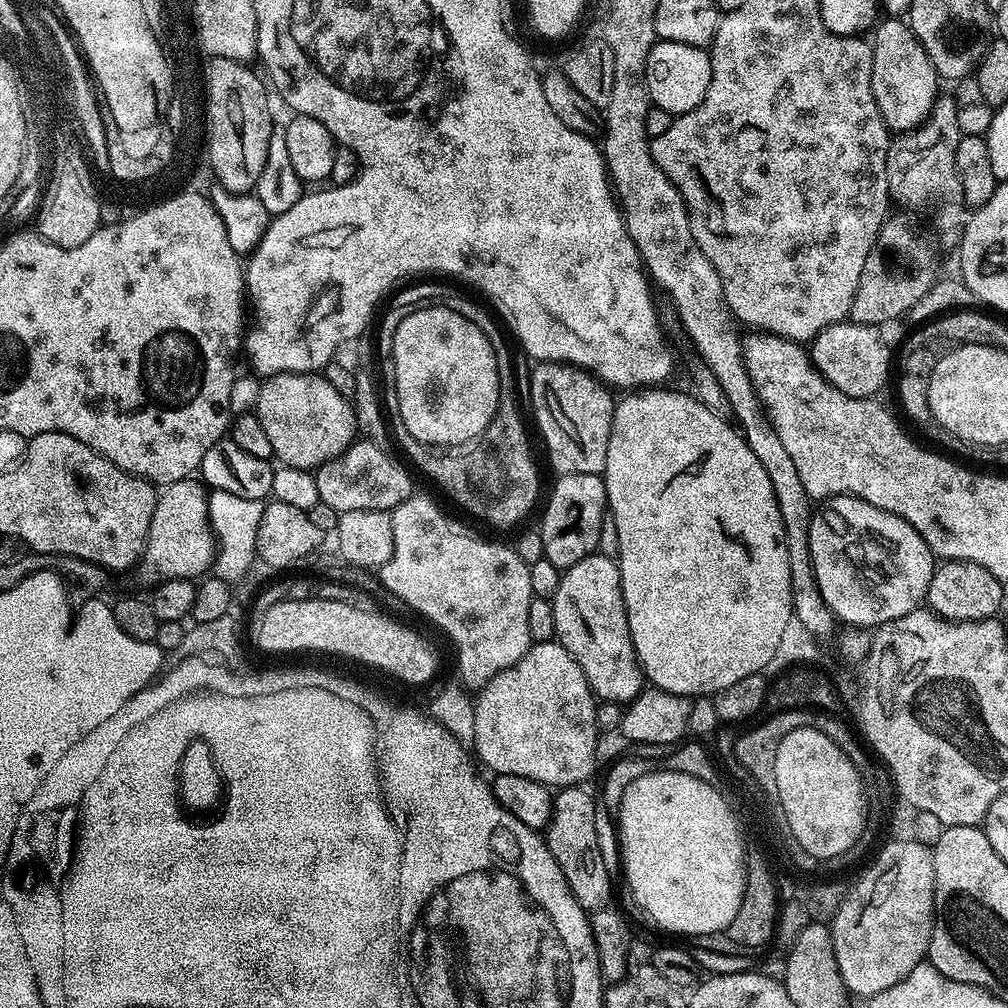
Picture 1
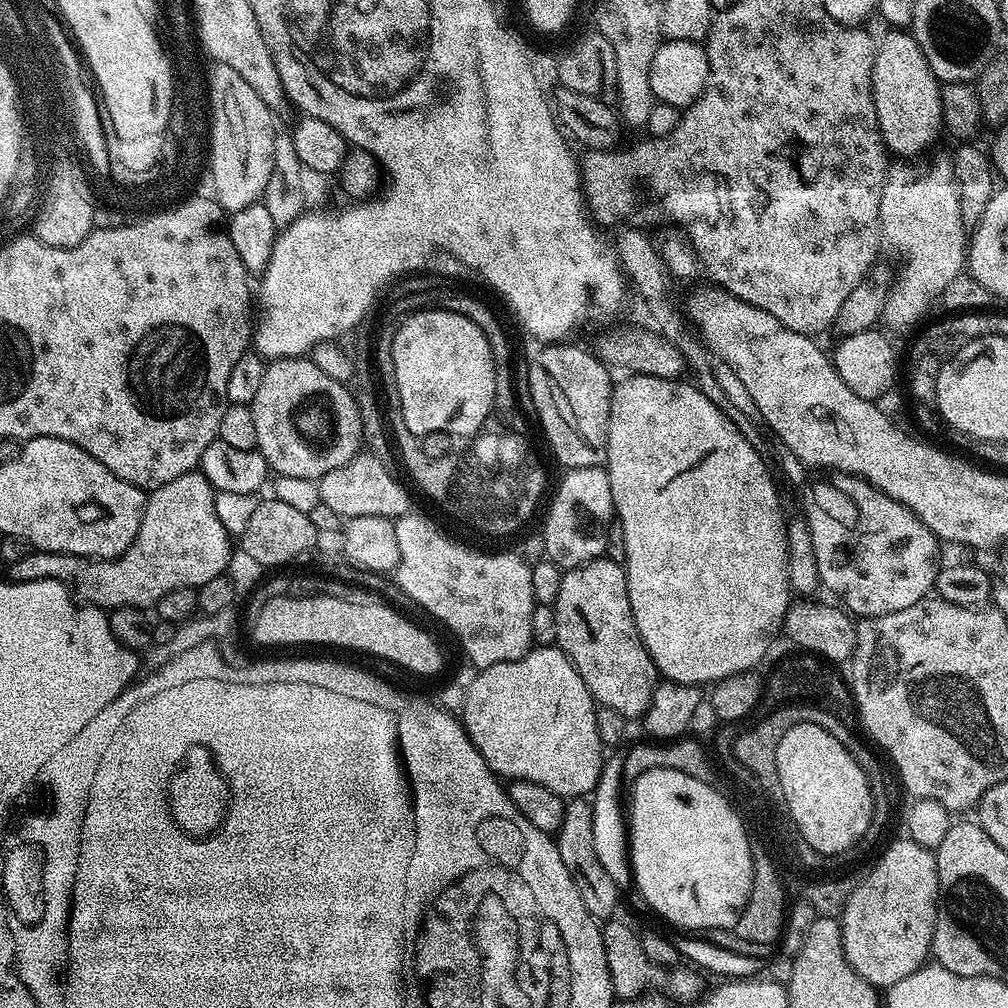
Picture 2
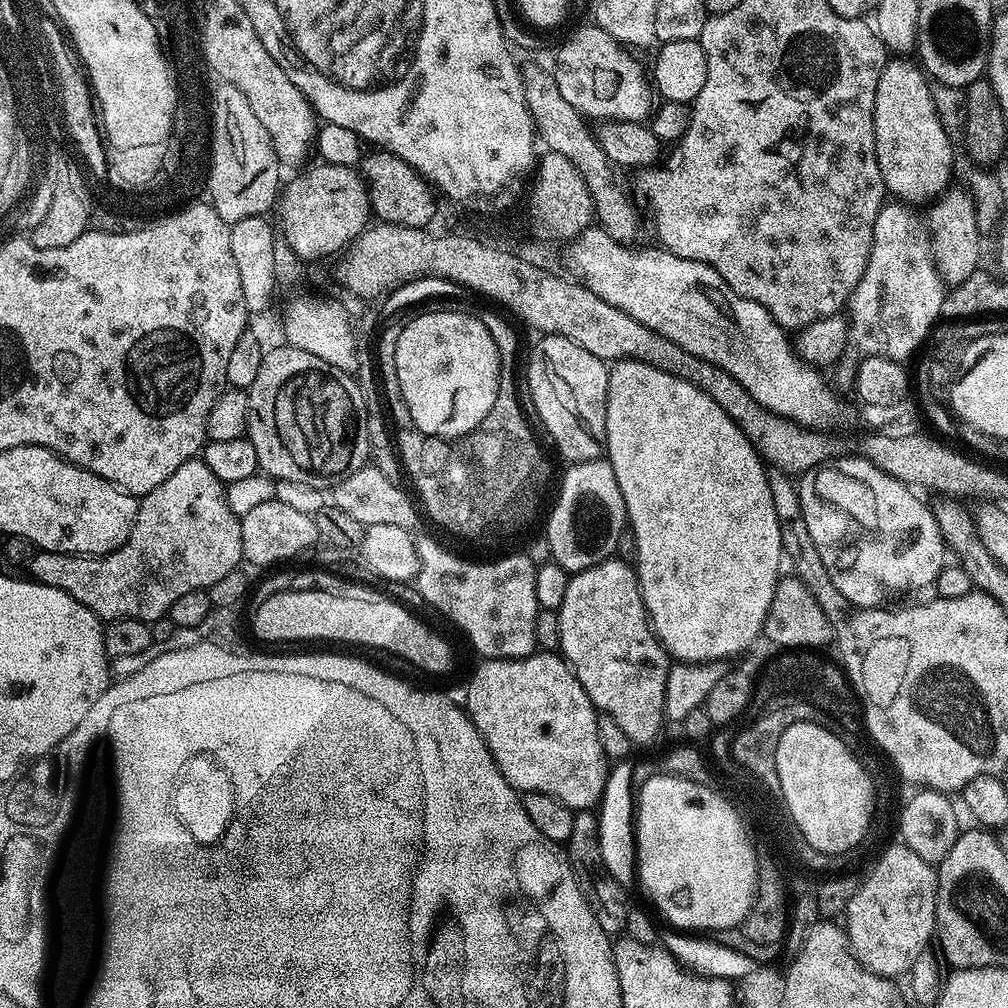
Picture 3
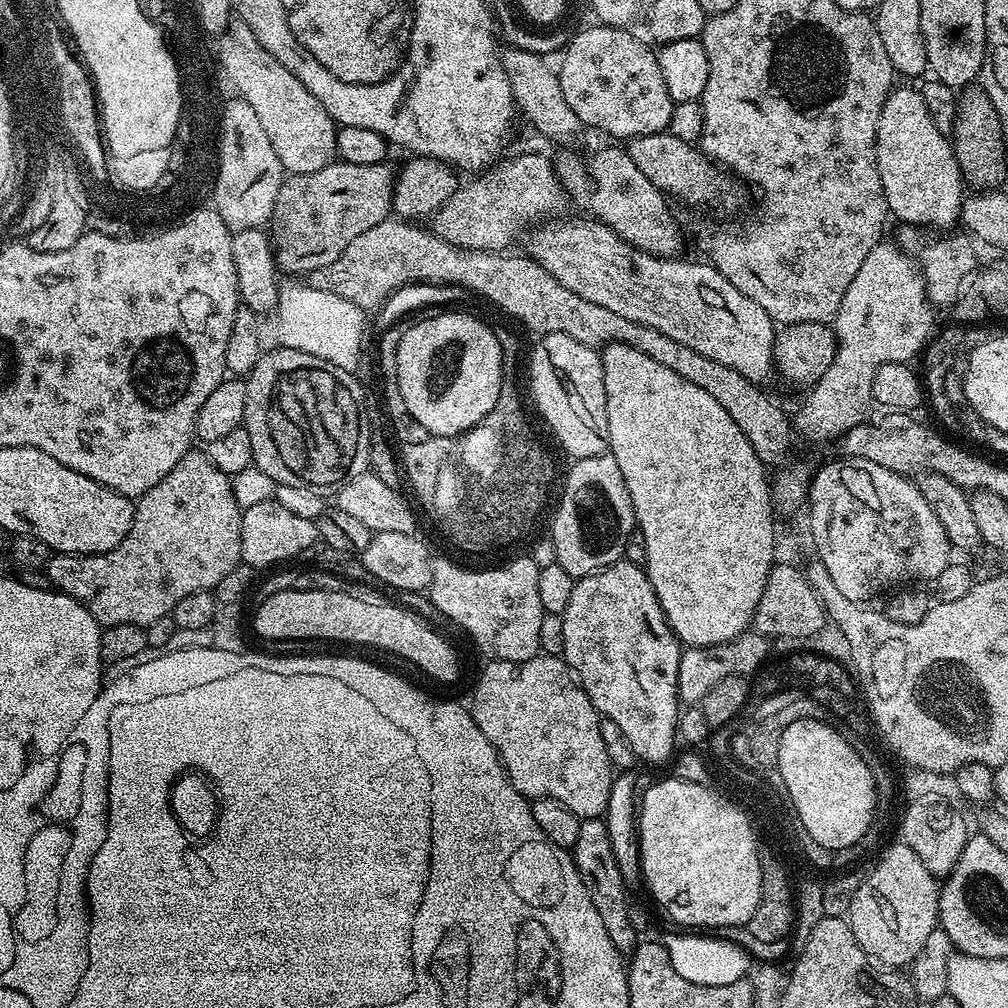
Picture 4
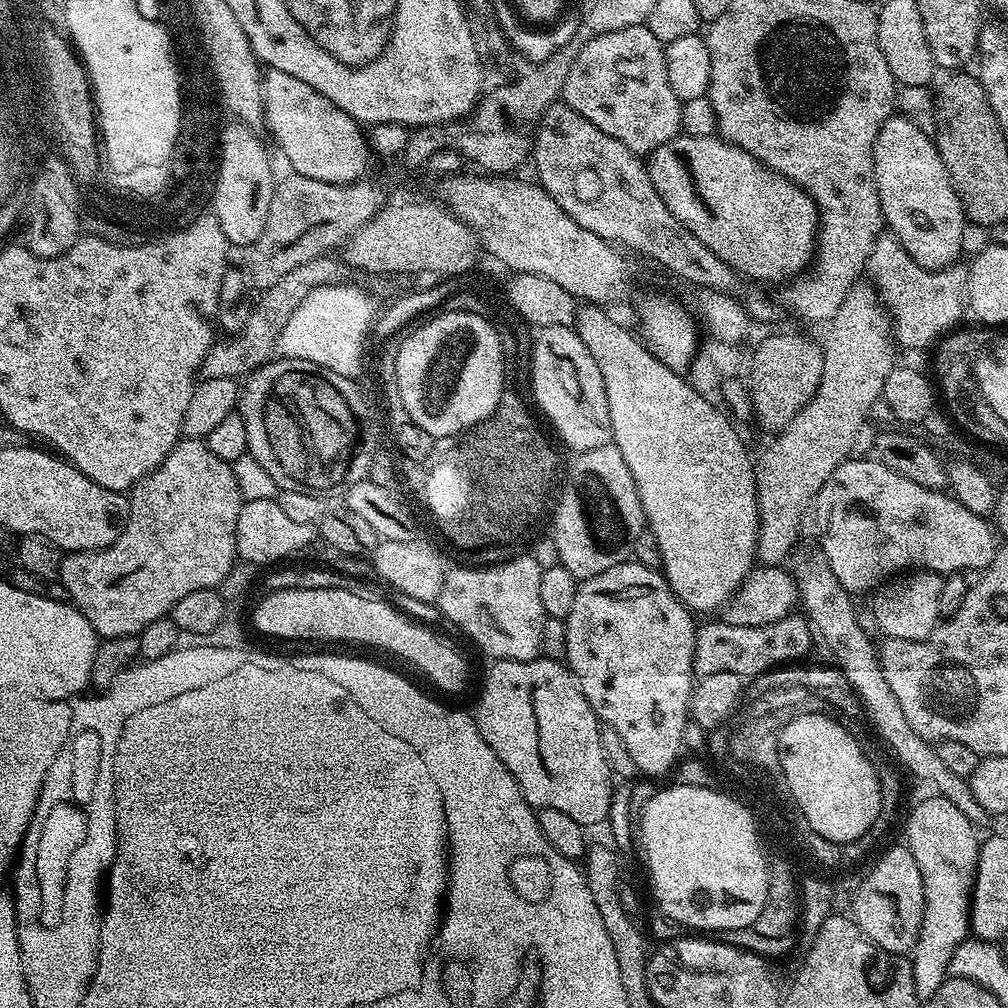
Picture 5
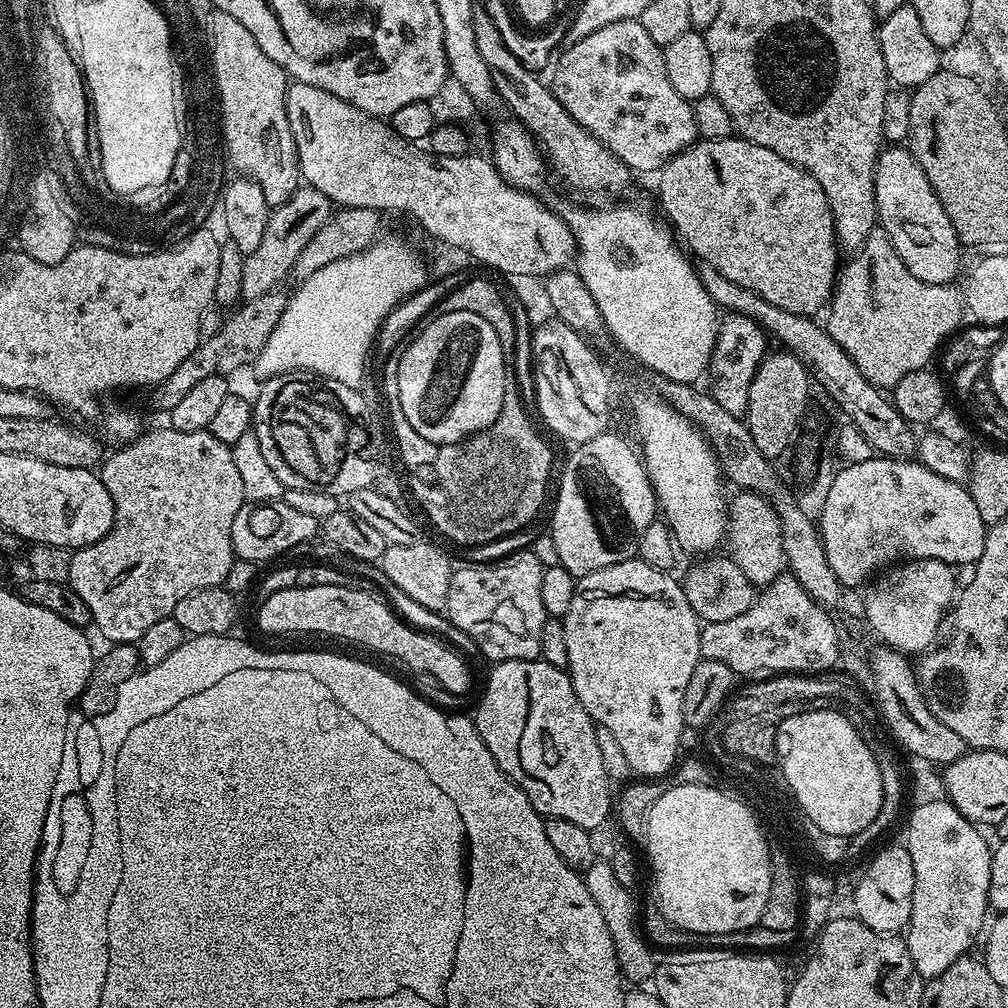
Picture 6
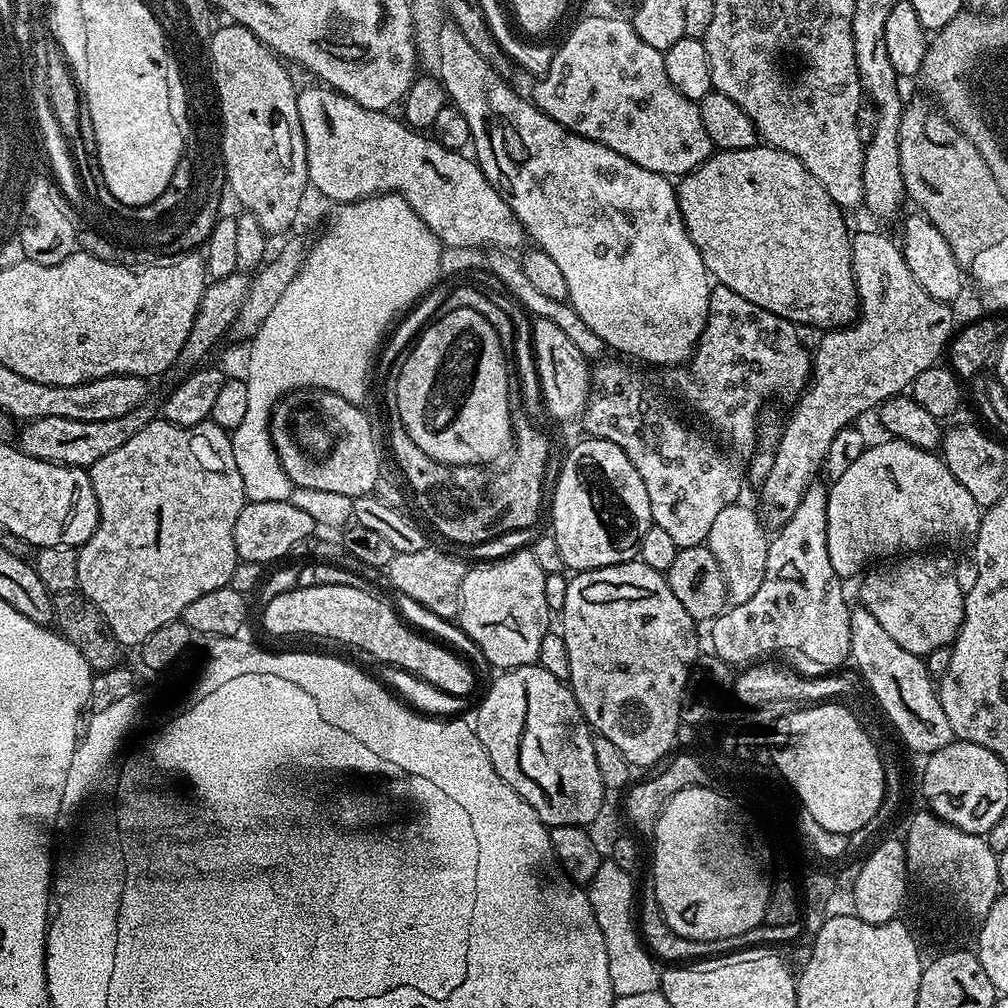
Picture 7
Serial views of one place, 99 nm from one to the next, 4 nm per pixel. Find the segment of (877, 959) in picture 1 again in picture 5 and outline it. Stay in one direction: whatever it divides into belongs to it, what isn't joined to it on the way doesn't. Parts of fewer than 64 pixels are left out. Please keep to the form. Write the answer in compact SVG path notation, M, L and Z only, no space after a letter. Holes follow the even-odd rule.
M895 851L884 857L883 863L873 872L872 879L864 884L851 915L877 948L883 952L904 954L914 948L919 938L923 908L922 873L907 852Z

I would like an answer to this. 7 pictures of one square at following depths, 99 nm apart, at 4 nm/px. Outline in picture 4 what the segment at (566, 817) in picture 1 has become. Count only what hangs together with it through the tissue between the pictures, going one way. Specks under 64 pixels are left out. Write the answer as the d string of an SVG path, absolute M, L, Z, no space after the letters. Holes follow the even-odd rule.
M598 816L589 820L581 819L578 842L574 842L570 851L572 861L576 863L576 869L582 878L582 886L586 886L586 894L590 894L594 910L598 910L598 918L602 918L602 926L606 926L606 934L610 934L610 942L614 942L614 946L622 954L631 953L638 943L638 934L627 920L630 888L625 884L619 873L618 863L614 860L606 820Z

